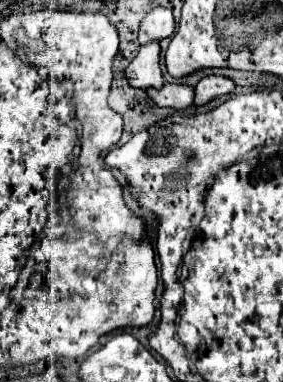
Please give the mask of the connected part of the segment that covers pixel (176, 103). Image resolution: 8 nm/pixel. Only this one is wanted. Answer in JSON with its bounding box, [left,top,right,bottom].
[147,84,193,110]

